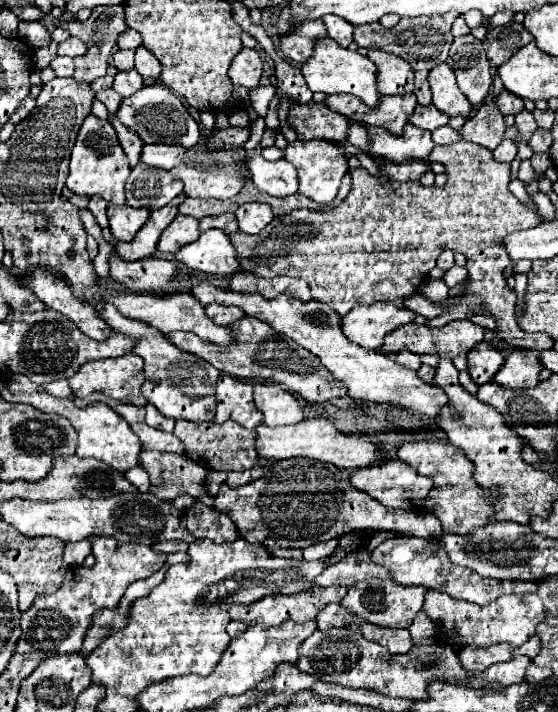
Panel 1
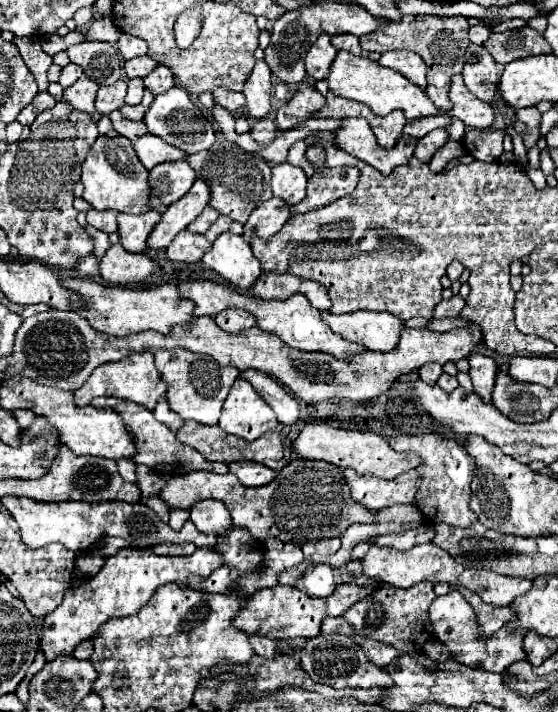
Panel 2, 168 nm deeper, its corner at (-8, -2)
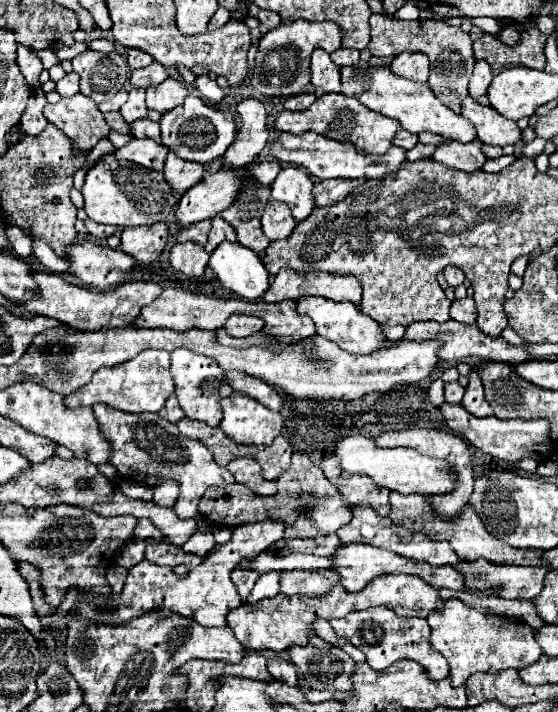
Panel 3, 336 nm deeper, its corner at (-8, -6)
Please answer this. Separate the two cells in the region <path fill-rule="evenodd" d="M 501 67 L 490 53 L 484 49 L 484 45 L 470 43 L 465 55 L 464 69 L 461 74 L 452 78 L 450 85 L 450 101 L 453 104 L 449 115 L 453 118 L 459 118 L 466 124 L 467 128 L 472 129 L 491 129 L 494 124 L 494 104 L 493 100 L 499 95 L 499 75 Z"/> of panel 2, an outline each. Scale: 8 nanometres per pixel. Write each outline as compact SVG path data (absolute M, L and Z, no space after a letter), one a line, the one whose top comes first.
M470 43L461 75L464 85L472 94L483 102L493 103L494 98L499 95L500 70L501 67L484 49L484 45Z
M461 74L453 76L449 96L453 104L453 108L449 112L451 117L459 118L467 128L491 129L495 120L494 104L483 102L472 94L464 85Z

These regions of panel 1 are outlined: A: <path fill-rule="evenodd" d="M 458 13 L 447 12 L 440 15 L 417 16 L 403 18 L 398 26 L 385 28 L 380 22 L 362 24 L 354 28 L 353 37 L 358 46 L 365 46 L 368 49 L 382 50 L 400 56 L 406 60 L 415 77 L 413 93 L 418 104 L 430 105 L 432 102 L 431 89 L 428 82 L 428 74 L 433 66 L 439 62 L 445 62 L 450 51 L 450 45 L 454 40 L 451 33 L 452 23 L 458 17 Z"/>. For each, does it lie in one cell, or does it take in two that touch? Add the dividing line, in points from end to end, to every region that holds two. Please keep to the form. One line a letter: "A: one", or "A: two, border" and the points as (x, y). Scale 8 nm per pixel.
A: one

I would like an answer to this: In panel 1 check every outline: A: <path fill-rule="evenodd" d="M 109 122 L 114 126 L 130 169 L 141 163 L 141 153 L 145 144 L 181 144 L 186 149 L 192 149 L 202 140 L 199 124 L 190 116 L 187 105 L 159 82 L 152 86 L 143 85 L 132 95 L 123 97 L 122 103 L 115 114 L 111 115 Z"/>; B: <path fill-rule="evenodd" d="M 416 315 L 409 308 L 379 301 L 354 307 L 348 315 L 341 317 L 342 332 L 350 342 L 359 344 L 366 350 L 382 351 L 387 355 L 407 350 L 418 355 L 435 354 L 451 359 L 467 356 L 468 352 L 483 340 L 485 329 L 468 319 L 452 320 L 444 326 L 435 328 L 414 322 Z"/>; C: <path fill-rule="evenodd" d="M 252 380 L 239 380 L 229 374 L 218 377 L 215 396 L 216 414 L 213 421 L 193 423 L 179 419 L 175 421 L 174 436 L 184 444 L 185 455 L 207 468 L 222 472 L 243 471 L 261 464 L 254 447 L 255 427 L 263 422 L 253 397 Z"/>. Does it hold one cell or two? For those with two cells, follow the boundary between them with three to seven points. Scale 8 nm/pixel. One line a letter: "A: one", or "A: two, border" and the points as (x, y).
A: two, border (110, 118), (118, 119), (126, 127), (132, 129), (144, 144)
B: two, border (413, 322), (409, 321), (394, 328), (380, 345), (381, 350)
C: two, border (212, 421), (221, 423), (232, 419), (246, 428), (254, 429)

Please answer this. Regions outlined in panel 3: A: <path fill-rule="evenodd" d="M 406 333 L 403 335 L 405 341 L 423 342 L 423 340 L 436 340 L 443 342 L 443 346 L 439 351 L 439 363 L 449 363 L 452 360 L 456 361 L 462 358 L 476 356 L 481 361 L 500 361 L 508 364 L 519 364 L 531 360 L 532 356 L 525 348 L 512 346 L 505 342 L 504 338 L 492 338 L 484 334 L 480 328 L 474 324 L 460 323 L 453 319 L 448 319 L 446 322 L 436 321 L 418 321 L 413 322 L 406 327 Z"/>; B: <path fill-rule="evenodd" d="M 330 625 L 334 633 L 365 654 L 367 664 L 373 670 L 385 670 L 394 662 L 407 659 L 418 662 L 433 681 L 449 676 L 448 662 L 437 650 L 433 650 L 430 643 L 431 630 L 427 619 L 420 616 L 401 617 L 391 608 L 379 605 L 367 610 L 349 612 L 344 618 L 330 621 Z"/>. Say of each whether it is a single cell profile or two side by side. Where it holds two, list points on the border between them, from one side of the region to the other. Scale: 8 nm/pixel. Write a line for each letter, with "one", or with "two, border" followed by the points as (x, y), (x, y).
A: one
B: one

